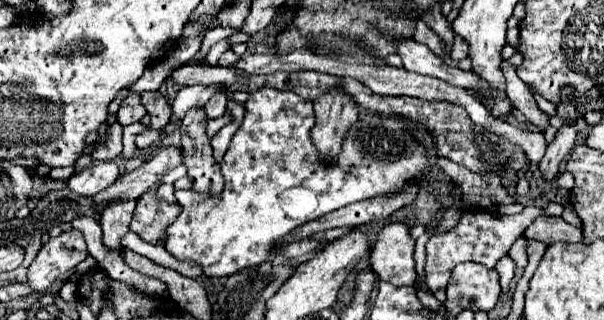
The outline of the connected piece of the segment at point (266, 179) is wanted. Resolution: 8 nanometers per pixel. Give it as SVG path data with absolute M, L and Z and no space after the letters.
M263 86L257 92L249 94L245 110L245 120L235 132L229 150L221 160L221 171L225 179L223 194L209 198L195 194L193 190L175 192L175 198L183 210L167 228L165 250L177 260L197 262L203 270L203 276L207 278L231 276L243 268L259 266L271 256L271 250L275 248L279 238L285 238L291 230L303 226L305 222L321 218L341 206L365 198L393 194L407 180L419 180L431 168L431 160L425 148L409 132L405 132L405 122L399 118L381 114L361 116L359 124L349 130L341 154L337 158L331 158L331 164L325 164L309 138L309 132L315 124L311 100L303 100L293 92L281 92Z

